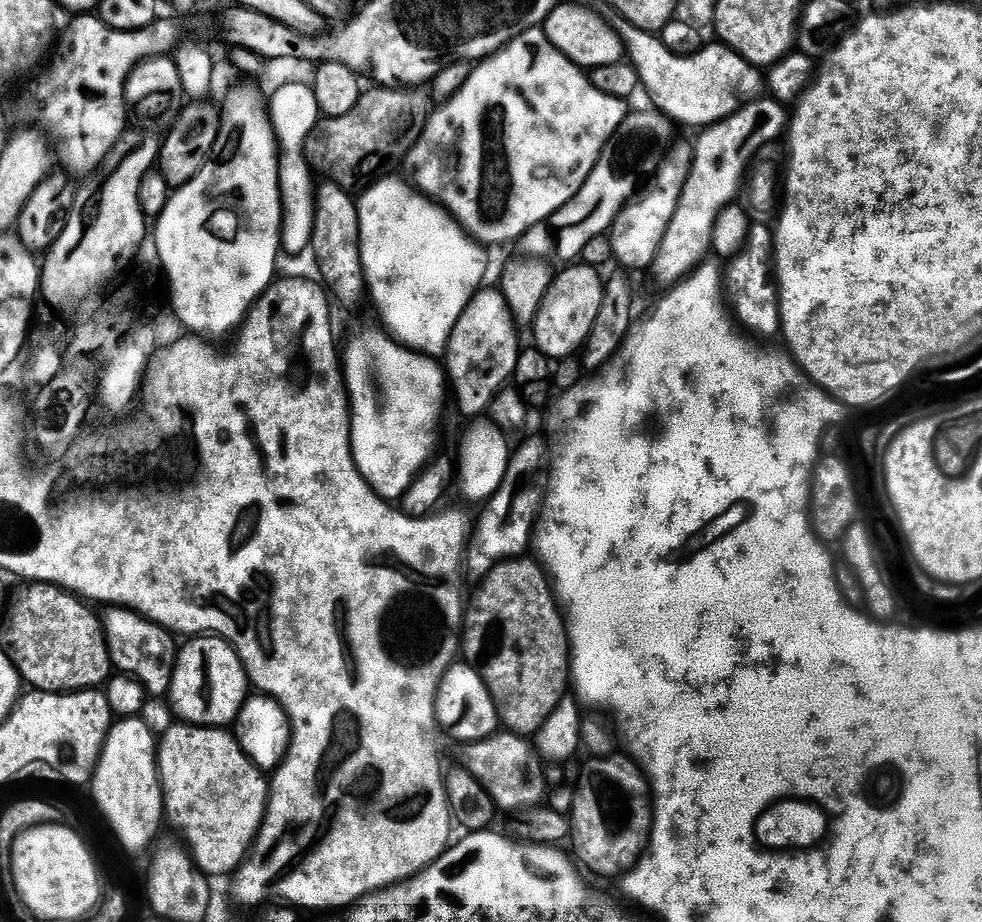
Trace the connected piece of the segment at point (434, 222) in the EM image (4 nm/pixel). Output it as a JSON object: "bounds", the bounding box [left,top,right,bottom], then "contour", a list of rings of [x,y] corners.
{"bounds":[358,179,488,358],"contour":[[[377,179],[375,184],[363,189],[361,196],[364,197],[358,200],[360,257],[364,263],[366,288],[370,294],[372,291],[372,300],[384,319],[383,327],[395,339],[413,352],[440,358],[445,355],[448,339],[462,310],[466,310],[485,283],[484,275],[488,272],[485,249],[456,223],[451,212],[437,206],[411,183],[384,179]]]}

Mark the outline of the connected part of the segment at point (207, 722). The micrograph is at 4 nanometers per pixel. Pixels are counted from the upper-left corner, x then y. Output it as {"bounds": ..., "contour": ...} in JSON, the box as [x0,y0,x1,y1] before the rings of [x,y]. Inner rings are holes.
{"bounds":[170,634,250,728],"contour":[[[201,634],[187,641],[188,645],[179,649],[176,657],[176,665],[173,670],[170,699],[176,707],[176,712],[181,721],[203,726],[206,728],[224,728],[235,725],[236,717],[239,716],[245,700],[250,696],[250,681],[248,672],[235,648],[223,640],[221,636]]]}

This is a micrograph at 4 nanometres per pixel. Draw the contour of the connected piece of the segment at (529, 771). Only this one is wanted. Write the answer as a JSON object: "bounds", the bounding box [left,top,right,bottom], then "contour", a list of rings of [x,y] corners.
{"bounds":[464,732,548,812],"contour":[[[496,732],[483,740],[469,743],[464,754],[464,766],[482,784],[490,794],[499,811],[512,812],[530,808],[541,799],[545,799],[548,785],[543,777],[541,765],[532,762],[533,749],[525,737],[509,732]]]}

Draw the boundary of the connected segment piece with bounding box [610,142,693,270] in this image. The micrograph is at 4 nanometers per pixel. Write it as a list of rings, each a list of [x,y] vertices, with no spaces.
[[[688,142],[675,144],[667,149],[666,155],[660,161],[660,167],[651,177],[653,180],[648,193],[625,204],[610,229],[612,254],[617,265],[620,263],[628,268],[646,268],[646,270],[653,267],[655,255],[658,254],[662,240],[666,237],[667,227],[674,218],[679,199],[682,198],[683,186],[692,166],[693,145]]]

